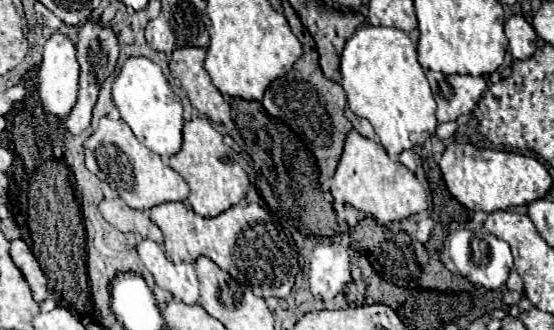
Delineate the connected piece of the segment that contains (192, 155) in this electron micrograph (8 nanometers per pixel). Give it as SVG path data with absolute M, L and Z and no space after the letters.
M195 118L185 122L181 152L169 160L169 166L177 174L181 174L189 184L191 194L187 202L193 208L193 212L203 218L219 216L231 206L237 206L245 198L250 187L249 176L239 164L237 152L225 146L223 136L209 124L207 118Z

